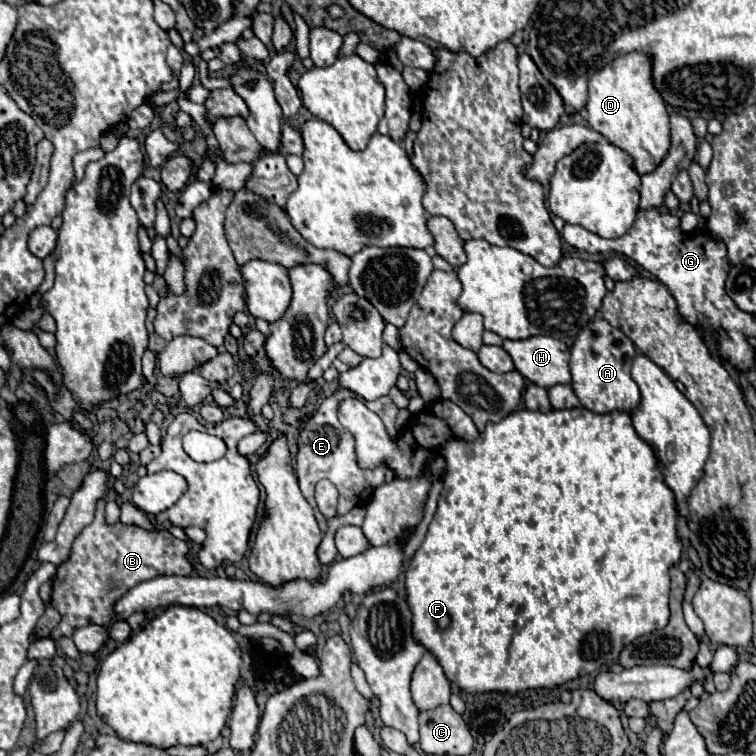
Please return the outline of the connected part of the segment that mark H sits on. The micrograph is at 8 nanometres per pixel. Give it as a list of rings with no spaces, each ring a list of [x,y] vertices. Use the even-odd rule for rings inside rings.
[[[530,336],[528,340],[504,340],[502,346],[514,360],[516,370],[530,380],[536,386],[542,388],[552,388],[556,384],[570,384],[570,368],[568,368],[568,360],[570,360],[570,348],[566,346],[566,342],[552,338],[552,336]]]

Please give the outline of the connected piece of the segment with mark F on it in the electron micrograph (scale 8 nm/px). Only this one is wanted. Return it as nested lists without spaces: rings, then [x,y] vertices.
[[[572,408],[572,410],[552,410],[552,412],[530,412],[530,410],[516,410],[512,414],[508,414],[504,420],[500,420],[498,424],[486,424],[484,432],[480,434],[478,442],[472,442],[470,444],[470,450],[472,450],[472,456],[468,458],[466,456],[466,448],[468,444],[464,446],[462,442],[458,440],[452,440],[452,442],[446,442],[442,446],[442,456],[446,458],[446,464],[448,464],[448,472],[446,472],[446,478],[444,478],[444,486],[442,486],[442,494],[438,498],[438,510],[434,514],[434,520],[430,522],[428,526],[428,532],[426,532],[426,538],[422,542],[422,546],[416,550],[416,562],[414,558],[410,560],[410,566],[406,570],[406,600],[408,600],[408,606],[412,608],[412,636],[418,644],[422,644],[430,654],[434,654],[434,658],[438,660],[438,664],[442,666],[446,678],[450,682],[454,682],[464,694],[484,694],[484,692],[510,692],[510,694],[516,694],[516,692],[524,692],[524,690],[532,690],[532,688],[554,688],[554,686],[560,686],[568,680],[574,680],[582,674],[592,674],[592,672],[598,672],[602,670],[604,666],[610,666],[618,660],[620,656],[620,650],[630,644],[632,640],[636,640],[638,636],[642,634],[648,634],[648,632],[654,632],[654,630],[660,630],[668,624],[668,616],[670,616],[670,610],[668,610],[668,592],[670,592],[670,576],[668,576],[668,570],[670,566],[674,566],[678,560],[680,560],[680,554],[682,554],[682,544],[678,540],[678,534],[676,534],[676,502],[674,502],[674,494],[672,490],[664,484],[662,480],[662,474],[660,470],[656,468],[656,458],[654,458],[654,452],[652,448],[640,438],[636,436],[632,424],[630,424],[630,416],[626,412],[612,412],[612,414],[594,414],[586,408]]]

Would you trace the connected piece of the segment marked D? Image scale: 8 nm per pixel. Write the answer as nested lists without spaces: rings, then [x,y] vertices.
[[[630,52],[590,76],[588,84],[588,124],[610,144],[624,150],[634,160],[638,174],[654,172],[670,148],[668,110],[652,84],[652,62],[646,54]]]

